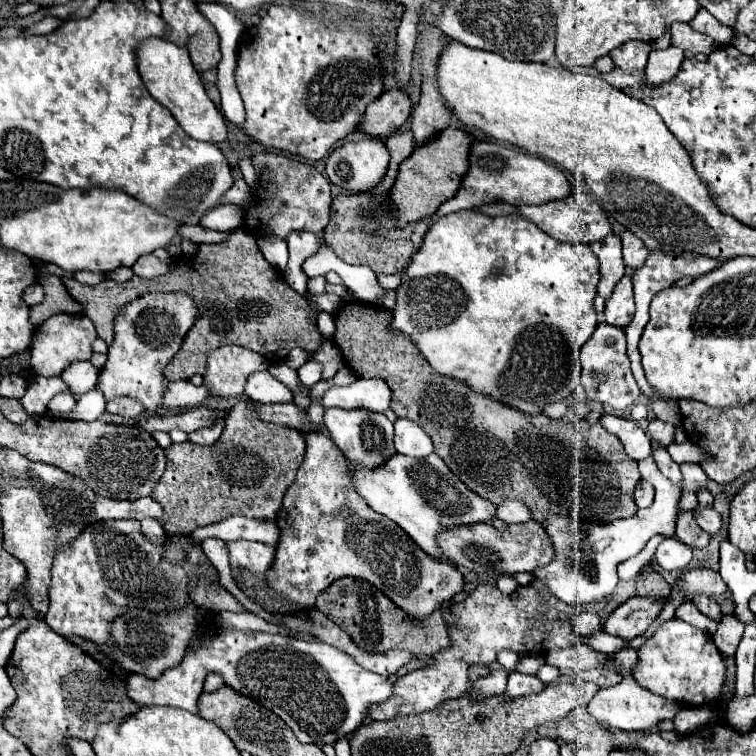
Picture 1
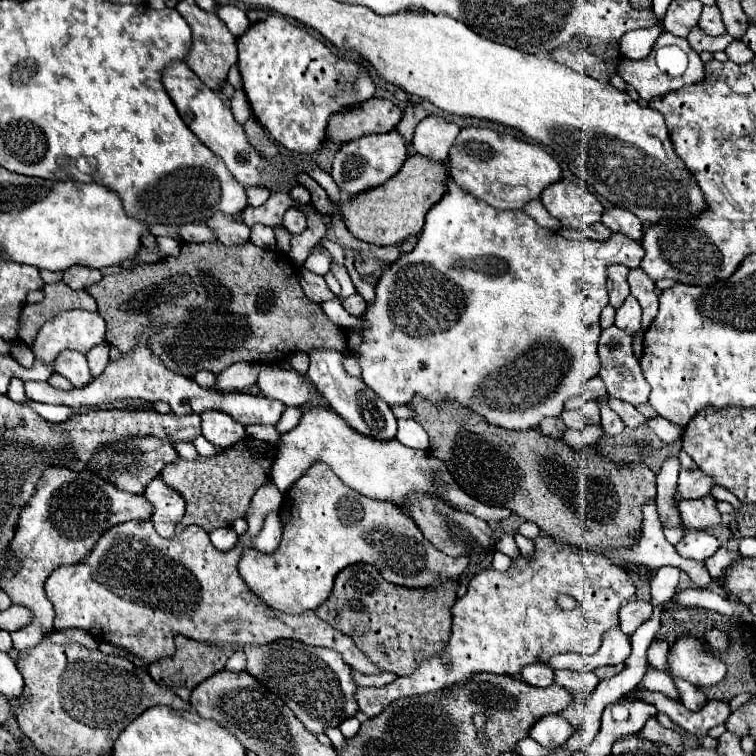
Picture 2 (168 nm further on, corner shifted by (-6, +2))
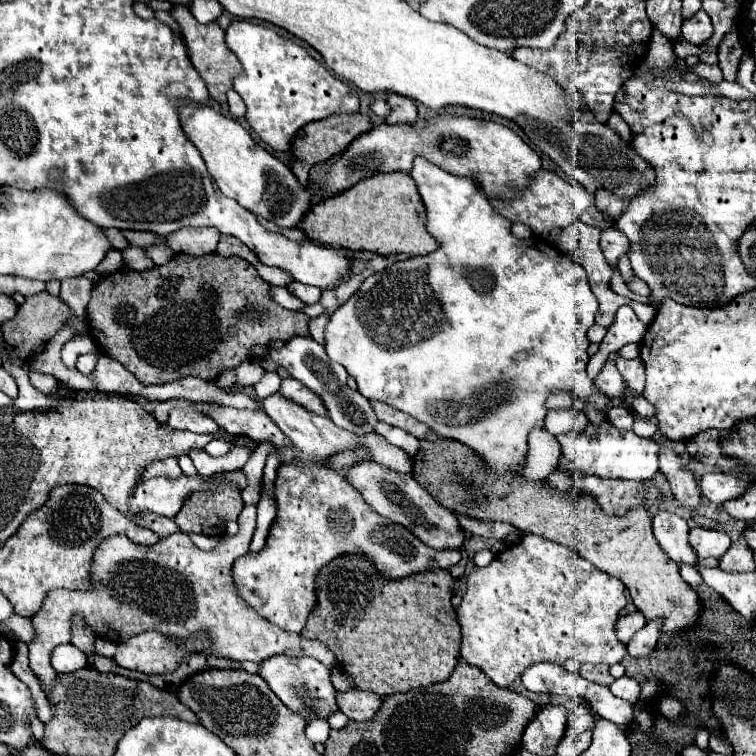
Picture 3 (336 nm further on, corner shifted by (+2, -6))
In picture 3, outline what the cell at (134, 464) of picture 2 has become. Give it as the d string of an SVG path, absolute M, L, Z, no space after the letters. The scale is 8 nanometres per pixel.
M168 457L164 461L154 461L152 465L148 465L148 469L144 469L144 473L140 475L140 481L146 481L146 479L152 479L152 477L180 477L184 475L178 467L178 459L176 457Z

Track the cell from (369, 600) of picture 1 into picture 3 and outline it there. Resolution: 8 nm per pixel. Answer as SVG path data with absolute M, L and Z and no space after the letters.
M342 555L320 571L316 579L318 603L308 615L308 623L302 633L308 639L326 643L336 653L340 669L354 677L356 689L374 691L386 697L442 683L452 675L460 649L460 625L450 603L452 585L452 575L444 569L416 573L400 581L388 581L366 557Z

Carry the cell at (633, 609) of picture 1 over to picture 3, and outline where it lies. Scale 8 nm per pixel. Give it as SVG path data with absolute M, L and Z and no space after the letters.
M634 611L634 613L626 613L626 615L620 615L618 621L616 621L616 637L622 641L622 643L628 643L632 639L632 635L642 629L646 625L646 619L640 611Z

